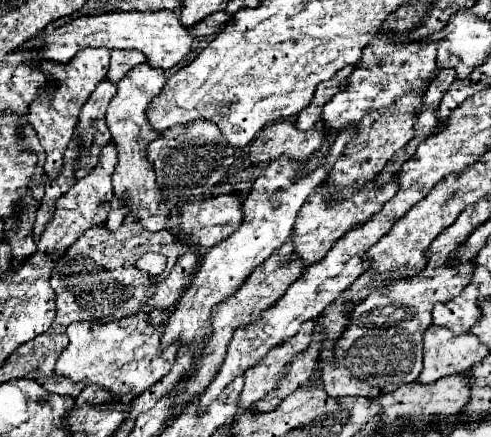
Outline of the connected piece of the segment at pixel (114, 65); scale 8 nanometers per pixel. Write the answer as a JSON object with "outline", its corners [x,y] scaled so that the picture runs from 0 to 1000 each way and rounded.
{"outline":[[[226,114],[226,156],[218,165],[218,183],[242,188],[271,151],[291,146],[295,124],[291,119],[255,119],[255,114]]]}

